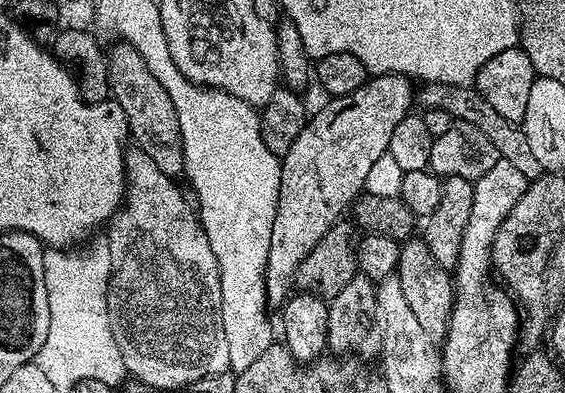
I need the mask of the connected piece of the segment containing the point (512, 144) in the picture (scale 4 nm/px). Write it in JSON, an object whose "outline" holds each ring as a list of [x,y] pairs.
{"outline":[[[428,82],[421,88],[423,90],[417,91],[416,102],[422,110],[443,110],[450,114],[451,119],[480,128],[480,132],[484,132],[484,136],[492,140],[499,155],[508,164],[512,164],[512,168],[520,168],[526,179],[533,180],[544,174],[540,160],[536,160],[536,155],[532,153],[528,136],[523,132],[521,125],[504,120],[504,116],[500,116],[500,112],[496,112],[496,108],[492,108],[492,104],[488,104],[488,100],[484,100],[484,96],[480,96],[477,89],[470,86],[454,86],[450,82]]]}

